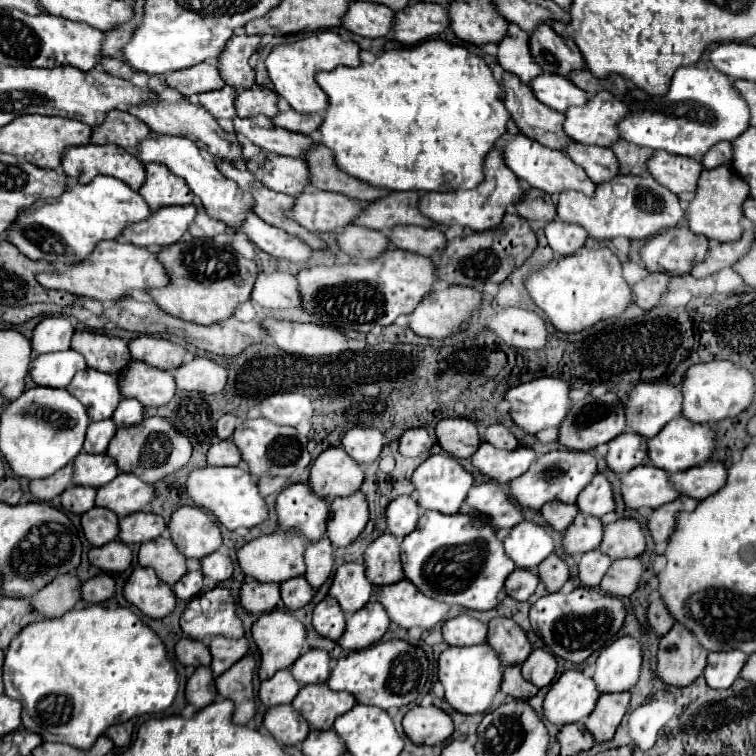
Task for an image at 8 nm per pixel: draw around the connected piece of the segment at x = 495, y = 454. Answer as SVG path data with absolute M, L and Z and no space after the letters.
M483 442L479 450L473 454L471 462L491 480L505 484L529 470L529 466L537 460L533 448L519 446L517 450L497 450L489 442Z

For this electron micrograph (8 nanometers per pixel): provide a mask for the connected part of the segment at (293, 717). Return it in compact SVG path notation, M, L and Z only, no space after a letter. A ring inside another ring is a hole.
M279 704L269 708L263 718L263 726L275 736L275 740L285 746L301 744L311 730L309 722L291 704Z

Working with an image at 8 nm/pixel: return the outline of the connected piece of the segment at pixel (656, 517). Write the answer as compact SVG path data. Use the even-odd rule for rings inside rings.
M679 496L679 500L673 500L657 510L653 510L653 514L649 516L647 524L649 524L649 530L655 538L655 544L657 548L665 548L671 534L675 532L677 528L677 520L675 516L679 512L693 512L697 508L697 500L695 498L689 498L689 496Z

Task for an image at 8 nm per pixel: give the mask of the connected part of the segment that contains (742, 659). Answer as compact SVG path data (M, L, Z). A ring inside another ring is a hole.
M727 650L727 652L711 652L709 662L705 668L705 680L711 688L729 688L735 678L739 678L741 668L747 662L747 654L741 650Z

